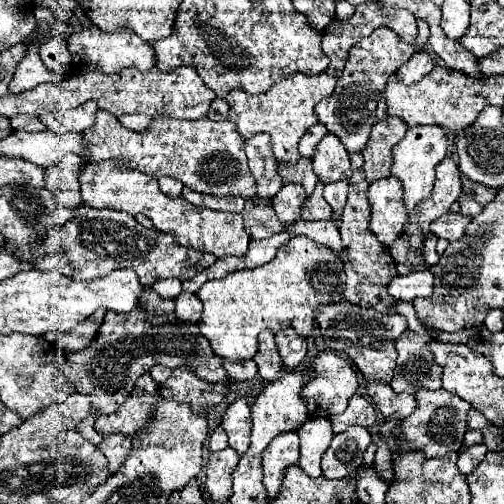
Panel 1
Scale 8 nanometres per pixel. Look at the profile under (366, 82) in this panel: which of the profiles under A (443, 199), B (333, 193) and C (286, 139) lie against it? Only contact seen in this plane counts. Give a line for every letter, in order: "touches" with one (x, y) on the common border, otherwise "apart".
A: apart
B: apart
C: touches (322, 99)

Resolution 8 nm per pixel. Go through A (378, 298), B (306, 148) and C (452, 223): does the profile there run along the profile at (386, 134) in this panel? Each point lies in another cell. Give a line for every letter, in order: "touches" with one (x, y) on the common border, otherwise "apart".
A: touches (363, 169)
B: apart
C: apart

